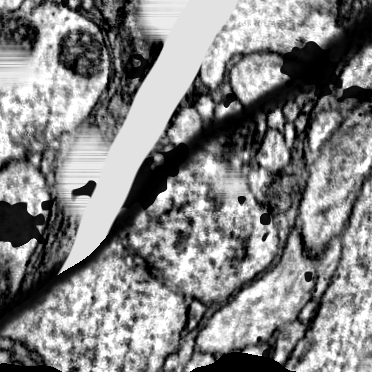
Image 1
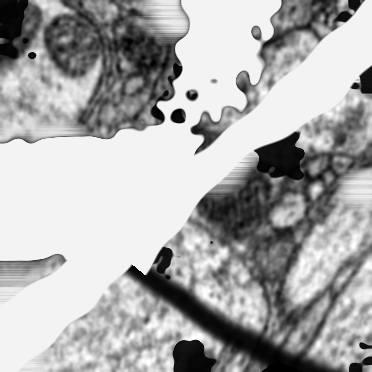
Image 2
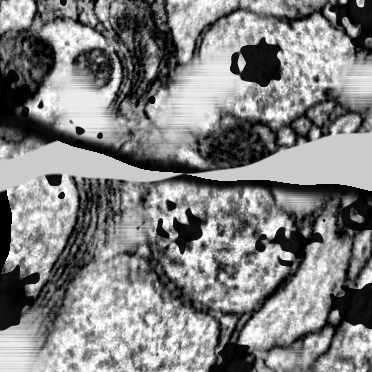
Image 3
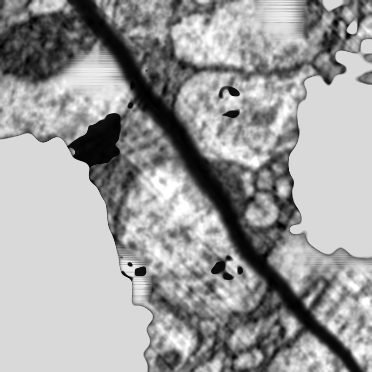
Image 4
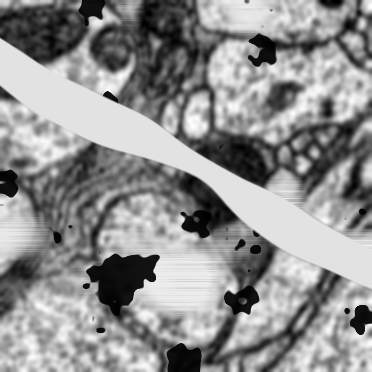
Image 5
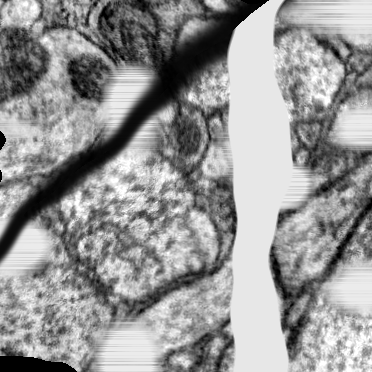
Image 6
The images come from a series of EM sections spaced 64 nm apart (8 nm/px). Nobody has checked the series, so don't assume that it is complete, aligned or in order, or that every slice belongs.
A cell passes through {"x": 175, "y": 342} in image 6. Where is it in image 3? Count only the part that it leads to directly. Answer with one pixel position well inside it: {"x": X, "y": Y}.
{"x": 305, "y": 303}

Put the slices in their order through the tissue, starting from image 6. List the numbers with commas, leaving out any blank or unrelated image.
6, 1, 3, 5, 4, 2

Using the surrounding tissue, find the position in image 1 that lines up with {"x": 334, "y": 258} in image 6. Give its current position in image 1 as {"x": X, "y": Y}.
{"x": 341, "y": 234}

